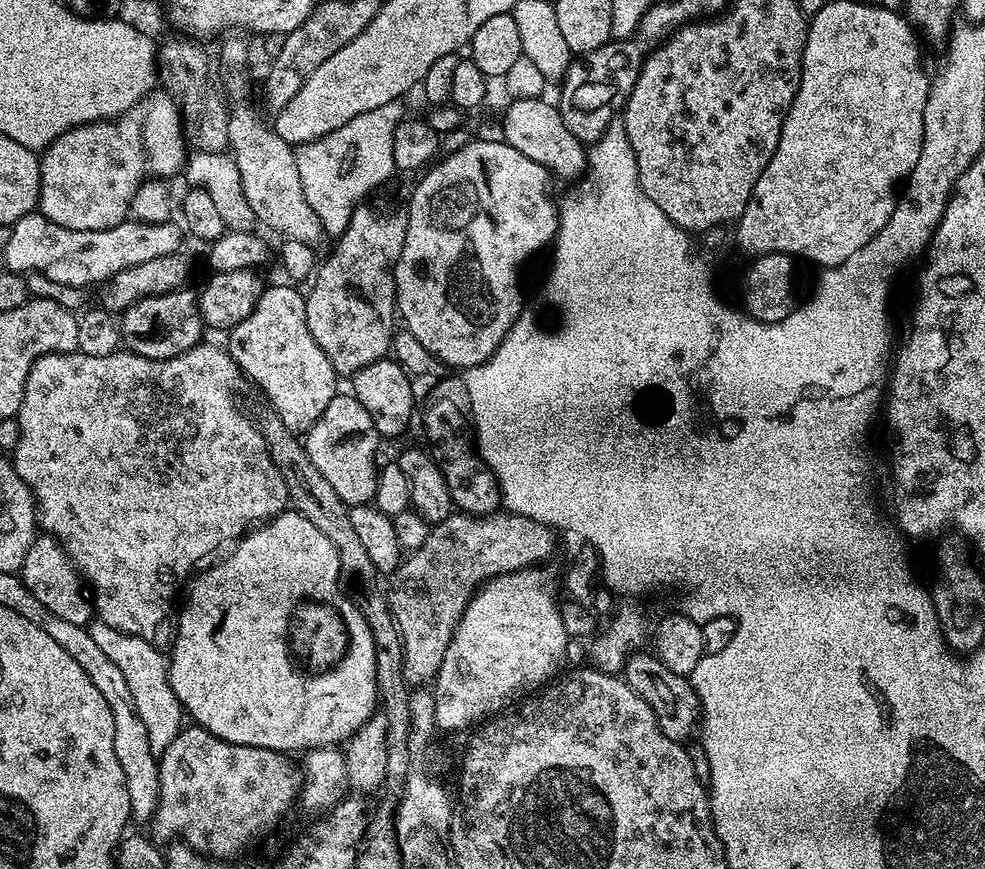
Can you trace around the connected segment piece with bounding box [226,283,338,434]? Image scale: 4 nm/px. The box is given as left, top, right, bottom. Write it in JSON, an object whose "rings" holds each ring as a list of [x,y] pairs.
{"rings":[[[284,284],[265,287],[254,310],[227,333],[226,350],[241,373],[264,391],[263,399],[282,418],[282,426],[306,434],[338,395],[338,375],[307,325],[305,293]]]}

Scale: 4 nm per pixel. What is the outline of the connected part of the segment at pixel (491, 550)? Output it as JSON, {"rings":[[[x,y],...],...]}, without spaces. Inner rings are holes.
{"rings":[[[497,510],[490,516],[453,514],[429,531],[426,542],[418,551],[401,559],[399,568],[391,573],[392,589],[387,589],[386,599],[404,646],[404,679],[415,685],[426,680],[435,681],[442,666],[442,658],[452,641],[454,630],[477,591],[489,580],[504,572],[517,572],[519,568],[539,565],[556,548],[553,529],[534,522],[528,516],[513,516],[507,510]]]}

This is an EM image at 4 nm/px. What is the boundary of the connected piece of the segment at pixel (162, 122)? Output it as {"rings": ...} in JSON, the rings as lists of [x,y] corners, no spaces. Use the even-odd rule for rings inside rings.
{"rings":[[[153,90],[115,120],[79,124],[62,133],[40,159],[41,186],[38,211],[66,230],[110,230],[129,219],[132,200],[145,181],[167,178],[185,167],[186,133],[179,103],[167,91]]]}

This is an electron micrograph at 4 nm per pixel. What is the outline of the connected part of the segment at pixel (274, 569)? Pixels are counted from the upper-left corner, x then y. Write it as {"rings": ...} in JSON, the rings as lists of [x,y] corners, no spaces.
{"rings":[[[285,510],[279,516],[274,516],[271,520],[253,527],[232,550],[233,552],[221,564],[213,563],[208,566],[213,566],[213,568],[205,567],[191,581],[193,584],[192,589],[188,592],[188,601],[185,602],[184,609],[181,612],[179,609],[178,612],[176,634],[170,645],[168,677],[181,709],[187,715],[189,712],[196,719],[193,721],[199,727],[210,730],[210,734],[214,734],[226,742],[269,748],[285,754],[343,745],[352,739],[352,735],[374,715],[378,708],[376,643],[361,605],[357,601],[355,604],[340,589],[342,573],[338,562],[338,550],[334,550],[334,542],[330,542],[330,538],[326,538],[326,534],[322,534],[322,530],[318,530],[314,526],[314,522],[310,522],[299,512]]]}

